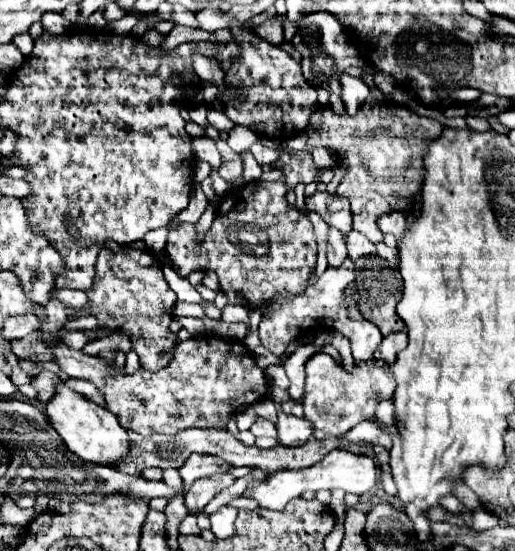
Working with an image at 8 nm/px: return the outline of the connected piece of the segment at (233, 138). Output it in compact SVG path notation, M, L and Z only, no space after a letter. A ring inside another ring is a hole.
M235 126L235 128L229 132L227 144L229 144L231 150L235 150L235 152L245 152L245 150L249 150L257 140L259 140L259 136L257 136L253 130L249 130L249 128L245 128L245 126Z

